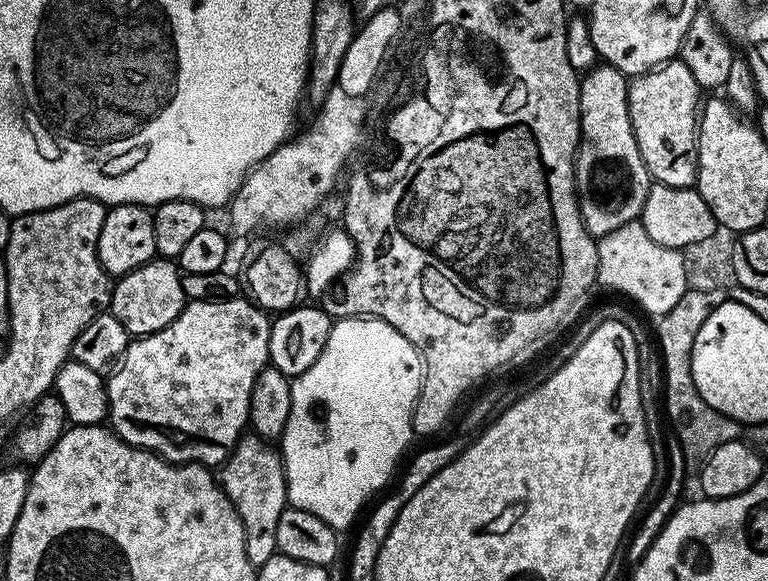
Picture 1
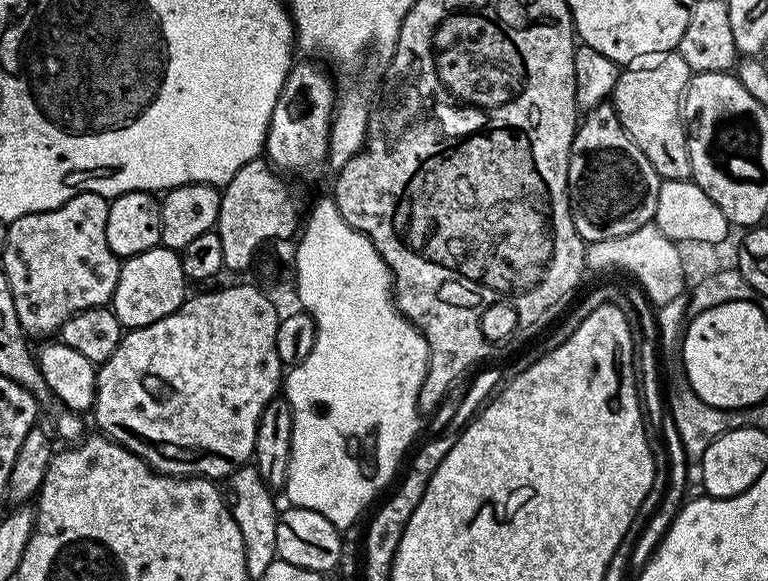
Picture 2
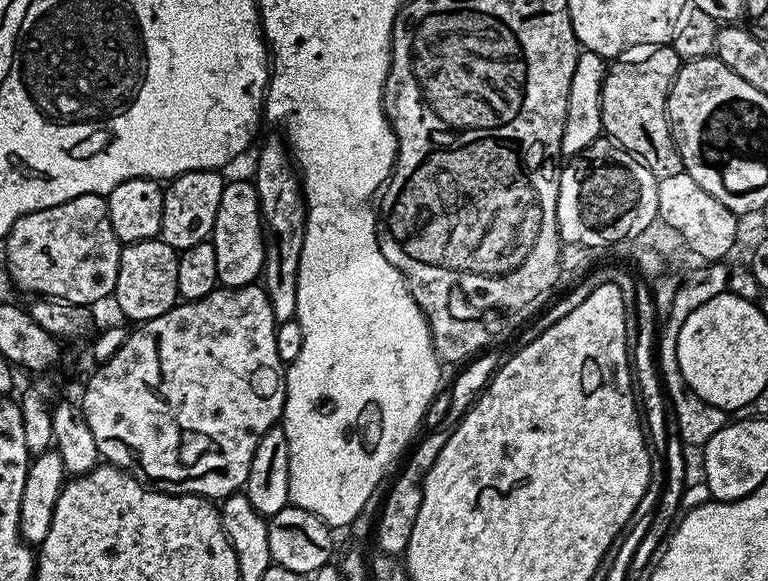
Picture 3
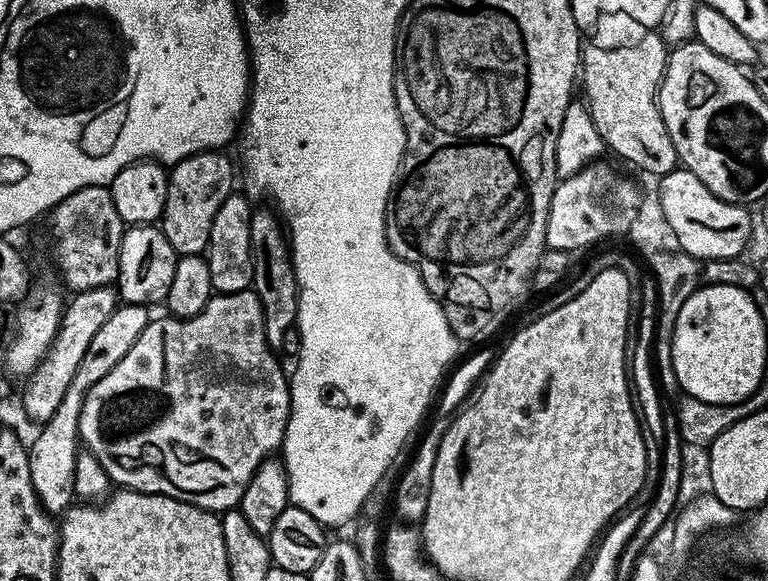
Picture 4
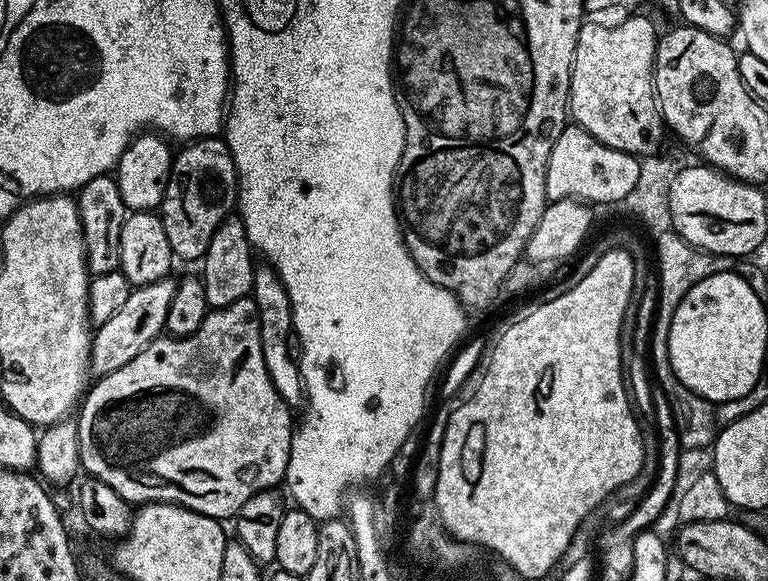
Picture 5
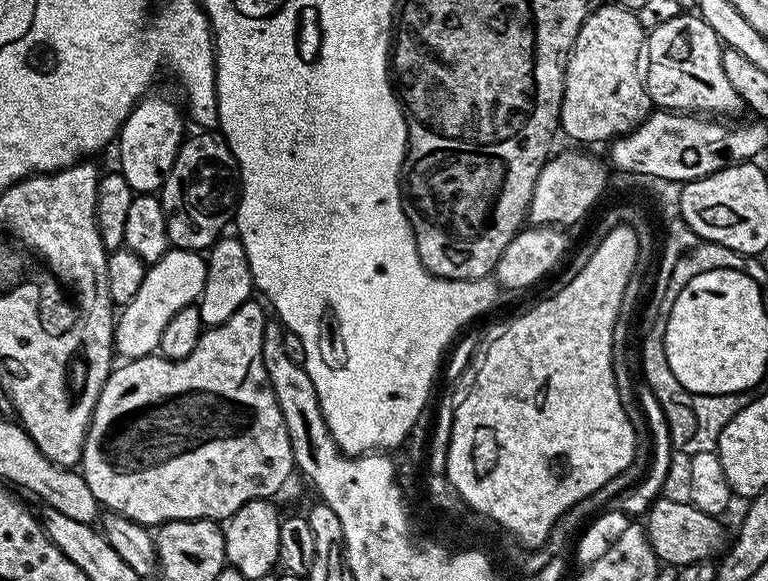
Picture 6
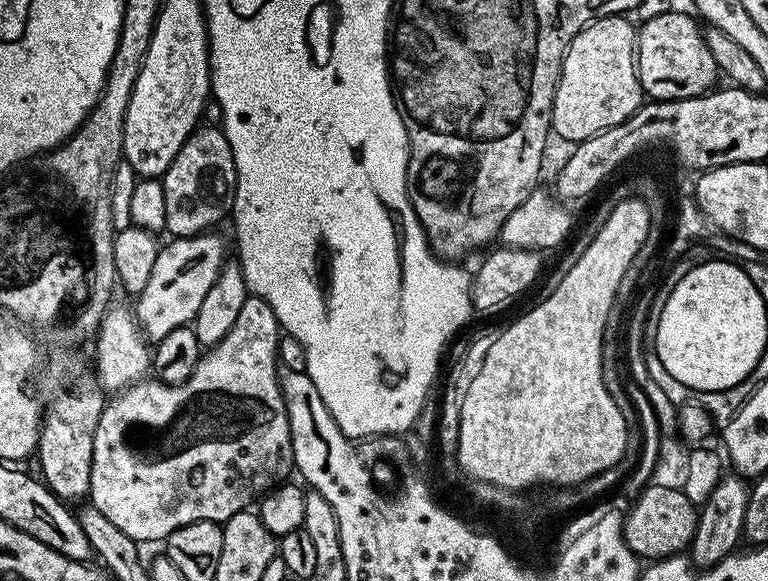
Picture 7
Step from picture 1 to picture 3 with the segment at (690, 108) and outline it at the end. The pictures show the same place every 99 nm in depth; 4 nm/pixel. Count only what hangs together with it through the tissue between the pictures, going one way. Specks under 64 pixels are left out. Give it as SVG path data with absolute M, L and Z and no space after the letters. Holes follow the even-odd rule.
M656 46L649 56L641 60L624 60L613 63L604 76L602 86L602 126L607 139L622 145L631 156L637 156L658 178L670 178L684 171L684 163L672 139L672 125L668 123L668 92L678 74L682 59L672 46Z

